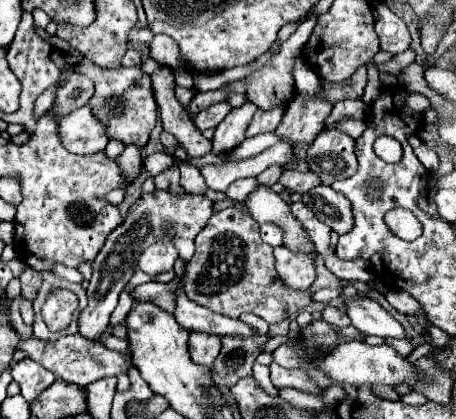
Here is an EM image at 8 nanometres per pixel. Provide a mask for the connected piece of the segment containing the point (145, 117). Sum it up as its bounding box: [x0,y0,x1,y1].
[76,58,158,146]

